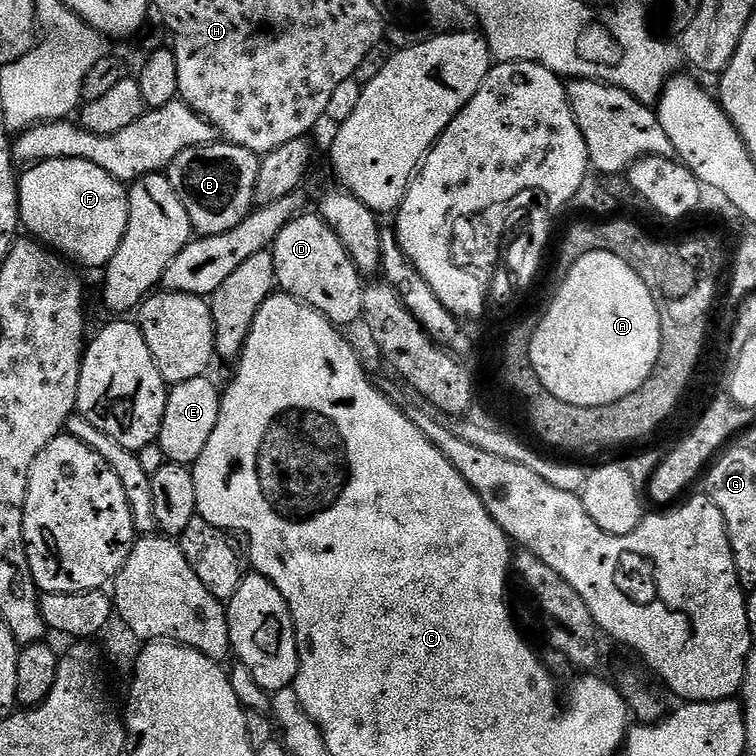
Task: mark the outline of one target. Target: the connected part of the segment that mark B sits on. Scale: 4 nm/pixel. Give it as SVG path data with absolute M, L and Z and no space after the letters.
M227 142L197 146L174 158L174 162L166 170L166 175L168 181L174 186L178 198L182 198L182 206L186 206L186 214L190 214L193 229L200 236L217 236L226 230L234 230L234 226L238 226L254 211L260 162L261 157L257 153Z

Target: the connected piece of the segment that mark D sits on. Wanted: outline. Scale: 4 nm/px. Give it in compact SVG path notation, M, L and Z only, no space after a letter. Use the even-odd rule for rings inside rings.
M320 215L293 216L278 234L270 251L274 258L276 283L283 295L301 300L337 326L352 324L355 320L357 323L363 317L365 277L354 266L338 234L330 230Z

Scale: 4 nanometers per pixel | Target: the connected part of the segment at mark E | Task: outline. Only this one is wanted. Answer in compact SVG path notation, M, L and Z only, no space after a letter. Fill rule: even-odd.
M203 375L190 378L190 382L171 385L158 441L165 461L191 466L196 463L202 450L206 450L206 442L210 442L210 434L214 434L214 426L218 426L222 399L221 389L216 389L215 382L208 379L207 375Z

